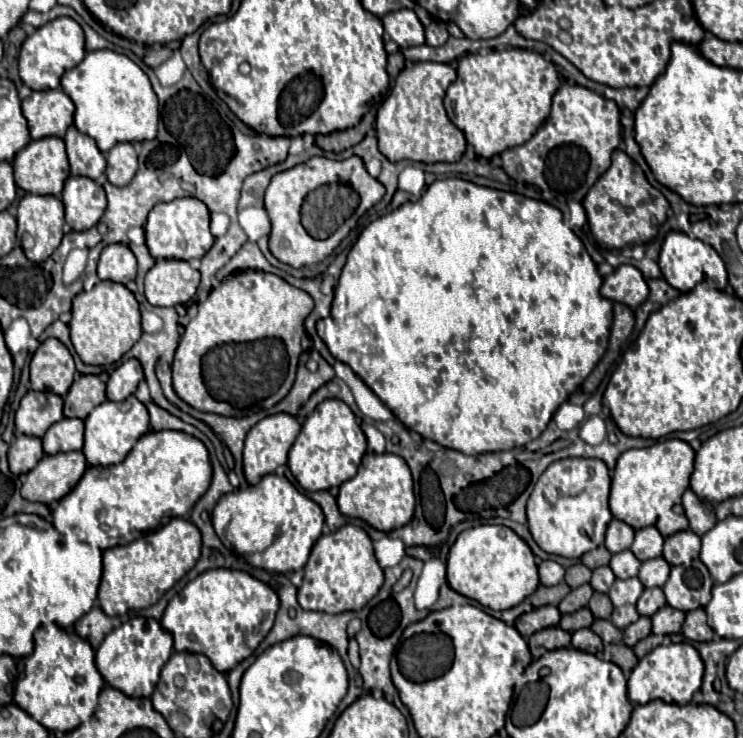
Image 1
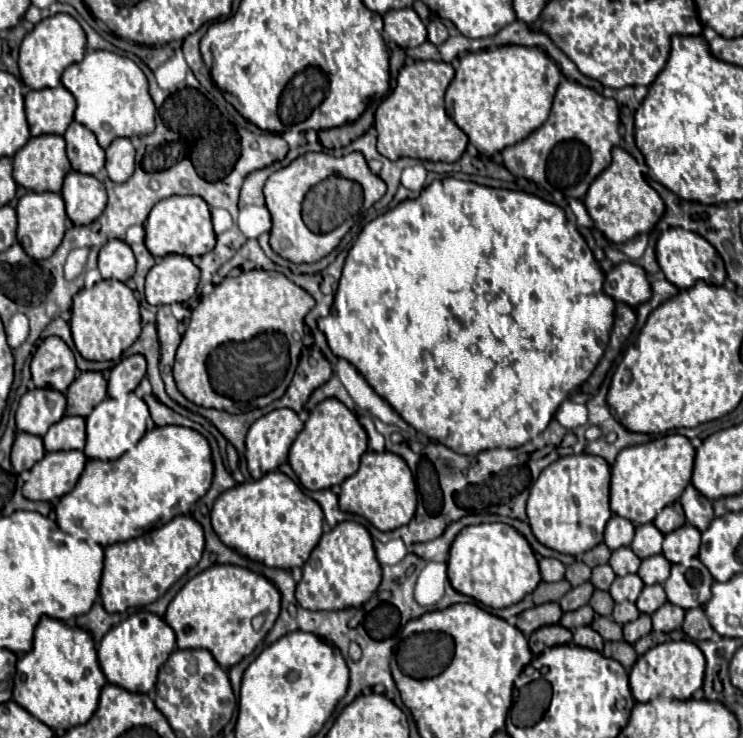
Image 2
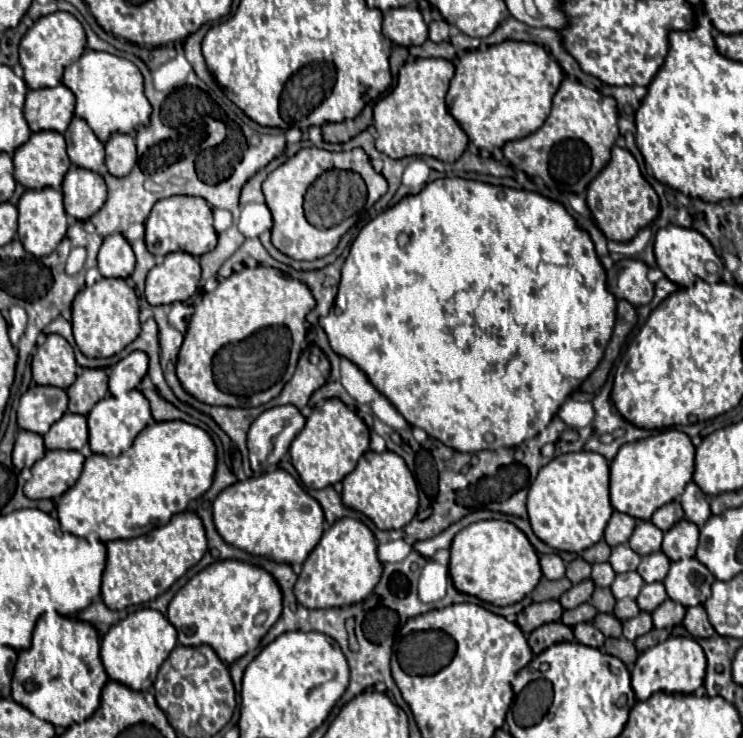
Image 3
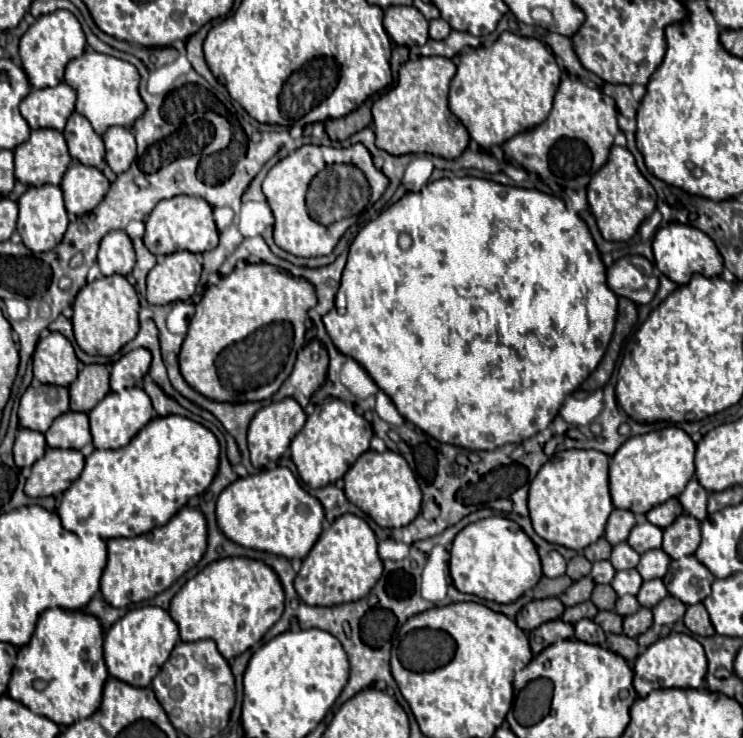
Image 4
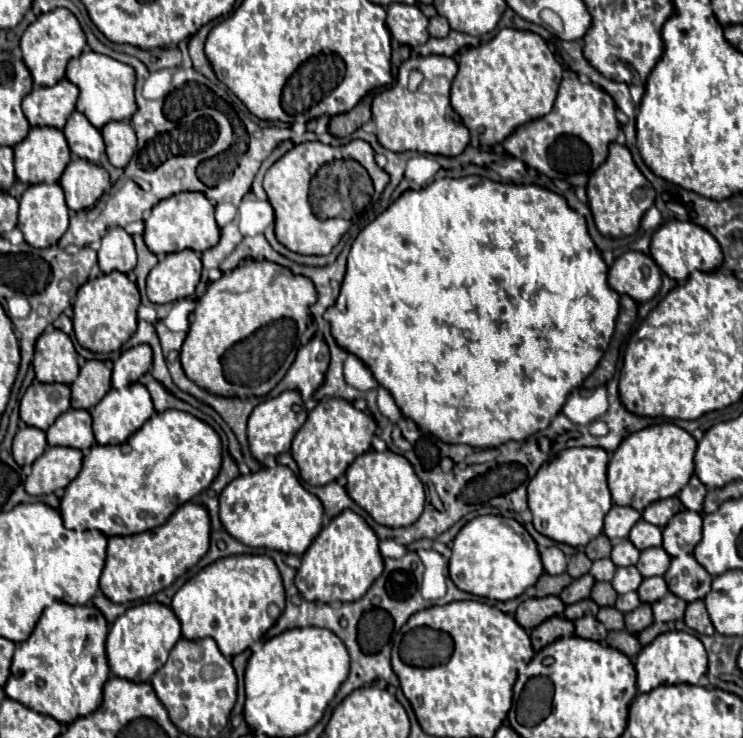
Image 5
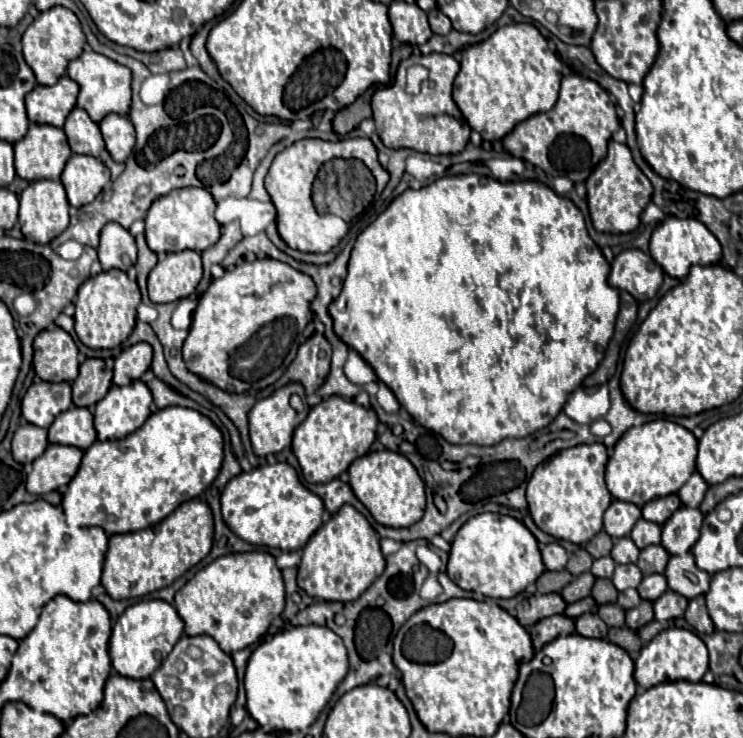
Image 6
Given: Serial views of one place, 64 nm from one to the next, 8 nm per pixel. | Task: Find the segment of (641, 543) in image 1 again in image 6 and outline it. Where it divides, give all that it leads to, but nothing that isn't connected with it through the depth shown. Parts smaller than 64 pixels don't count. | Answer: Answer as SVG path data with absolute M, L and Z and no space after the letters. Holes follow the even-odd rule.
M640 518L634 524L634 528L630 532L630 538L634 540L634 544L640 550L646 548L646 546L650 546L650 544L660 544L660 526L658 524L652 524L652 522L644 520L644 518Z

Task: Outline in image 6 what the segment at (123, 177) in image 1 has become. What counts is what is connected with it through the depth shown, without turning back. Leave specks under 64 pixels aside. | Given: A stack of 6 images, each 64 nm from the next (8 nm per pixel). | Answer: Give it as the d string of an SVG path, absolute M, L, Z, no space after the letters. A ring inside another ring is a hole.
M108 114L100 122L100 132L114 162L124 162L136 144L136 132L128 116Z

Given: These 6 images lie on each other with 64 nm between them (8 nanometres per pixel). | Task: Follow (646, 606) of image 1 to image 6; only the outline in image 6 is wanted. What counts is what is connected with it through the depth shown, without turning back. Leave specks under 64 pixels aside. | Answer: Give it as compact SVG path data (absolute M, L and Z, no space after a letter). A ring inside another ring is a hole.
M650 574L650 576L644 576L644 580L640 582L638 586L638 594L640 598L644 600L656 600L660 598L664 592L668 590L668 584L666 584L666 578L662 574Z

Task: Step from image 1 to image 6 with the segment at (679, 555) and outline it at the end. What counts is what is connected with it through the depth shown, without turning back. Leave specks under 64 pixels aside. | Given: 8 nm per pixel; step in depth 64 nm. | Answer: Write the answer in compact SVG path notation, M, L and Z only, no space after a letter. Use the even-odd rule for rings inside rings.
M682 506L672 518L662 524L662 546L668 554L684 554L690 552L696 540L700 538L702 528L702 512L698 508Z

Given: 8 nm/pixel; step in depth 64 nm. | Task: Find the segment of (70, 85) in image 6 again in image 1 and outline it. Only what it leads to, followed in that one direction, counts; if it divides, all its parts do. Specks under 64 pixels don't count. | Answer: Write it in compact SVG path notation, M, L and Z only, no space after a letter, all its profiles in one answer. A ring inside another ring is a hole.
M62 90L32 92L22 100L22 114L34 140L44 136L64 136L74 120L74 102Z

